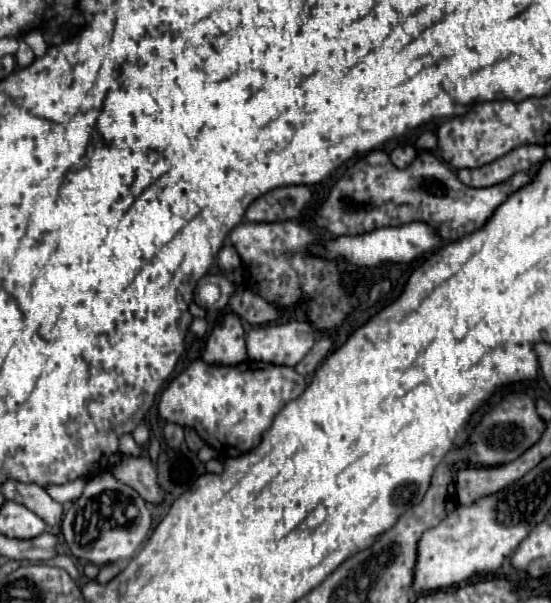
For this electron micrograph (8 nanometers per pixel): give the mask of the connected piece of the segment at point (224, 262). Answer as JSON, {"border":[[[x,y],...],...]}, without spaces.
{"border":[[[226,244],[218,254],[218,266],[220,270],[236,270],[240,266],[240,256],[234,246]]]}

